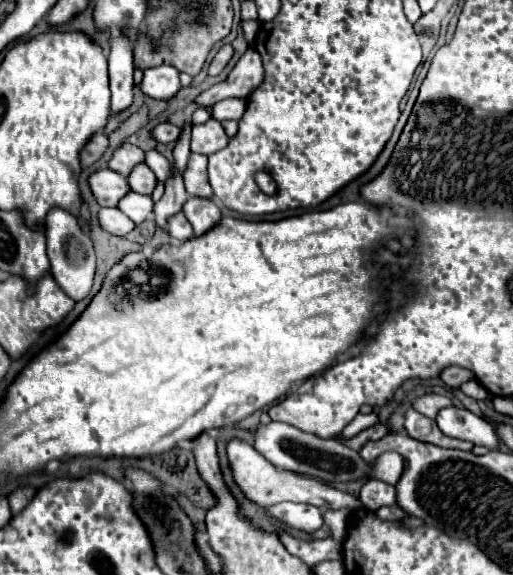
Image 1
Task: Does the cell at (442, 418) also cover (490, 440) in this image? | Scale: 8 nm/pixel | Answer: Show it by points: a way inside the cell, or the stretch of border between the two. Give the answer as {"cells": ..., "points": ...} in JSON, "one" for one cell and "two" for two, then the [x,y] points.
{"cells":"one","points":[[462,431]]}

